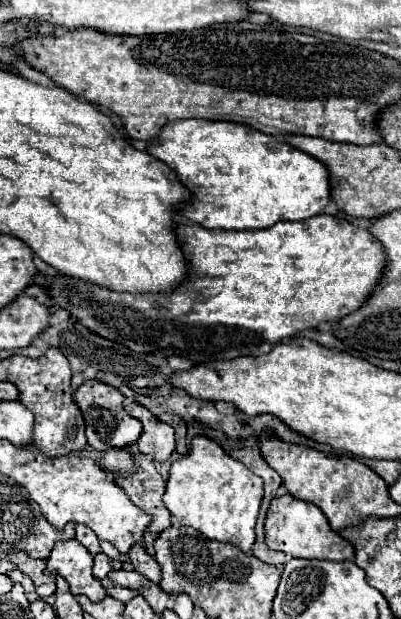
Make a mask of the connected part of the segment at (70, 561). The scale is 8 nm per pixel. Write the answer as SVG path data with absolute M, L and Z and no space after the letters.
M77 539L59 541L47 559L47 571L49 573L55 571L61 577L65 577L73 595L83 593L91 601L101 601L105 599L107 593L99 583L99 579L93 577L91 569L93 569L93 557Z

